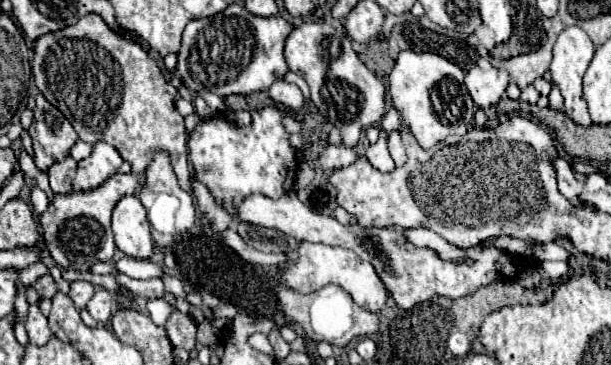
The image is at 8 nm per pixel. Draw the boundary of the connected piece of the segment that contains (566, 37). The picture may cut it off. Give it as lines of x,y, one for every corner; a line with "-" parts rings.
567,27
565,31
561,31
561,35
557,37
557,43
553,47
553,61
551,61
551,83
555,87
559,87
563,99
565,99
565,115
571,117
577,125
589,127
591,119
589,119
589,111
587,111
587,103
583,99
583,91
581,91
581,81
583,81
583,73
589,67
591,59
593,59
595,47
589,39
589,35
579,29
579,27

